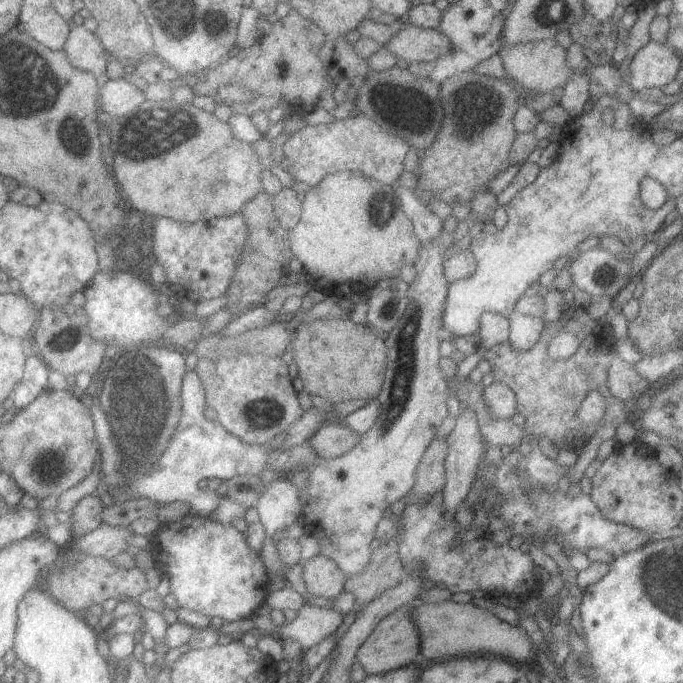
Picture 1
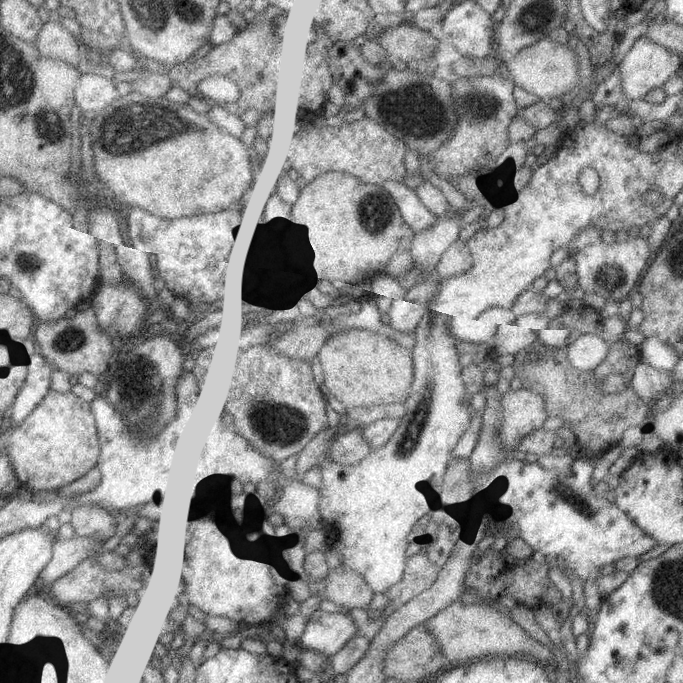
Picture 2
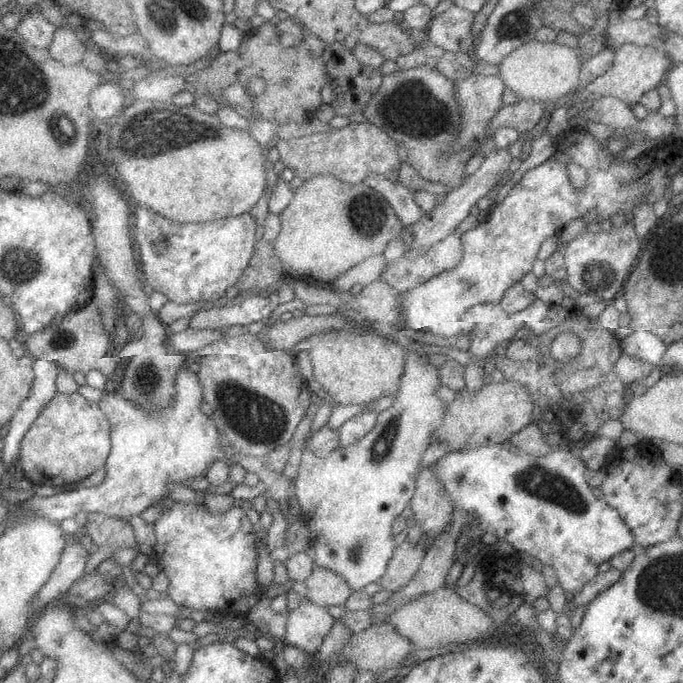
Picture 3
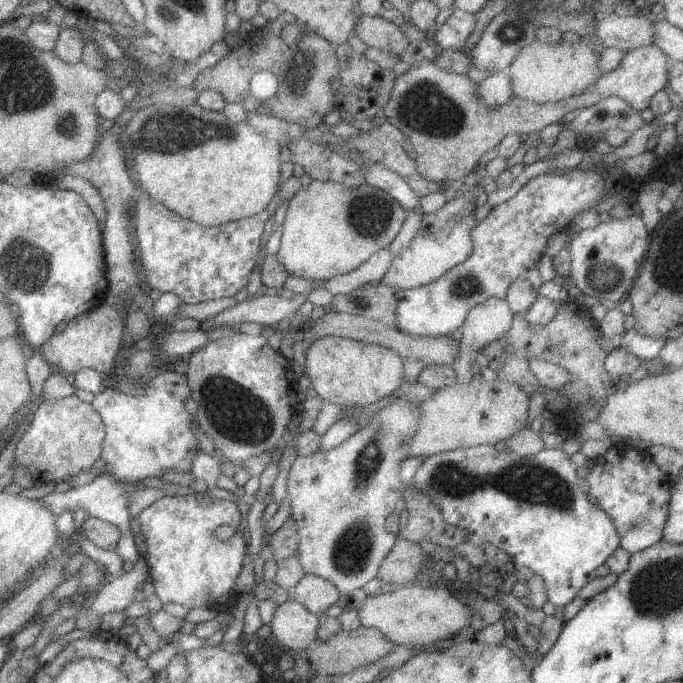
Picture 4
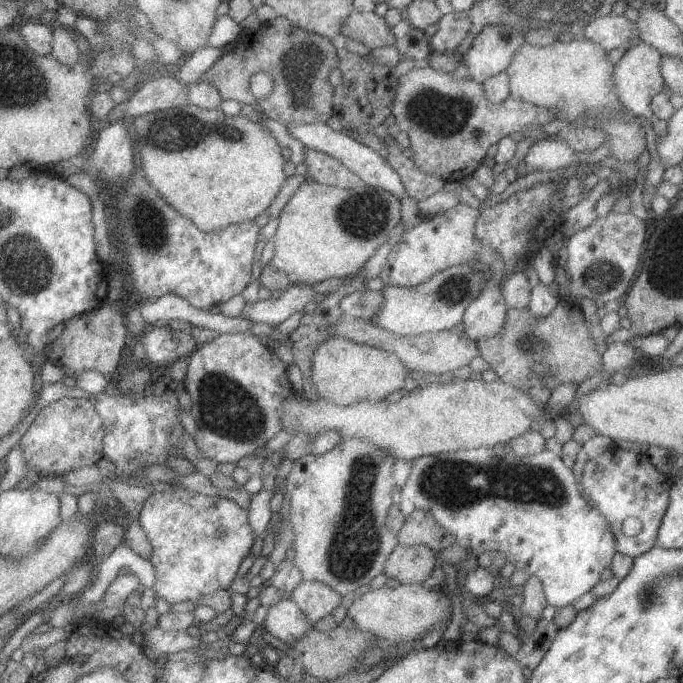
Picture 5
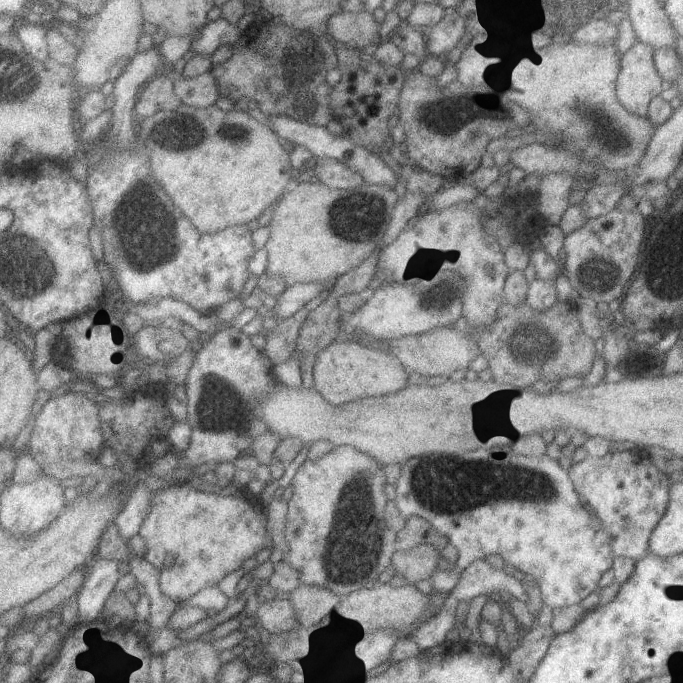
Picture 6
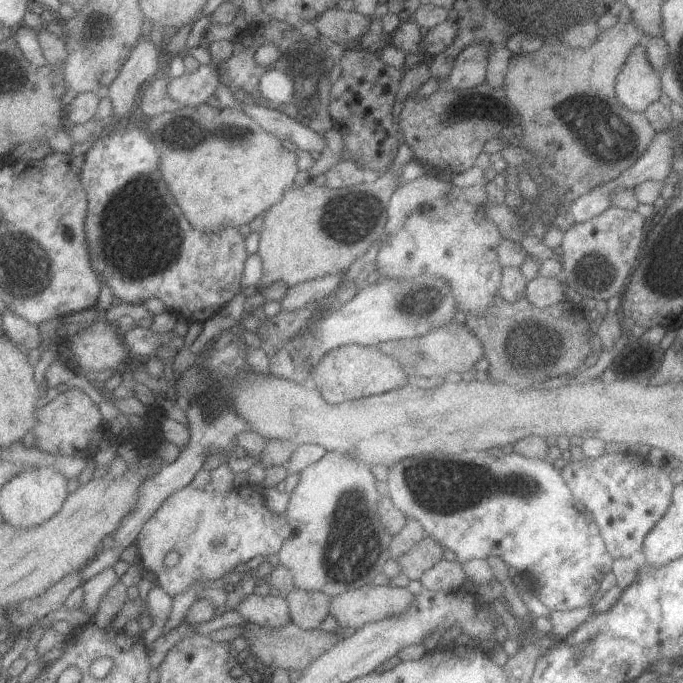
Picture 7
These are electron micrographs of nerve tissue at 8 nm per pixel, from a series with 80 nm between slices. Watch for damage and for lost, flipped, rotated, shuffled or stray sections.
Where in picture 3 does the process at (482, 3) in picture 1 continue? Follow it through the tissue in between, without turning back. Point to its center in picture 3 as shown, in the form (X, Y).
(451, 31)

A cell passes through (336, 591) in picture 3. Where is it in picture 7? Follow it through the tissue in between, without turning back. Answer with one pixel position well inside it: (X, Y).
(306, 609)

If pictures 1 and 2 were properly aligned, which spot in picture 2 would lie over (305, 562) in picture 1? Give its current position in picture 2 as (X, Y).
(330, 569)

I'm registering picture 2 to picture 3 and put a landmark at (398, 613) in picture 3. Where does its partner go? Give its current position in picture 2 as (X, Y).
(418, 621)

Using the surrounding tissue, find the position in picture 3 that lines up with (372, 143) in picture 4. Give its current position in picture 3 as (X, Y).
(363, 143)

